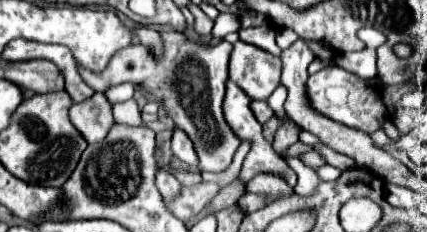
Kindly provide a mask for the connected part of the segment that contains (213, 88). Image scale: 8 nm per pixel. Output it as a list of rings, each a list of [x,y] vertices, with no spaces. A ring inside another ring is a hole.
[[[160,31],[160,35],[166,45],[162,61],[156,61],[142,45],[130,45],[112,57],[106,71],[80,75],[86,85],[98,93],[106,93],[106,89],[124,81],[134,81],[136,85],[142,85],[156,99],[164,101],[168,115],[172,115],[174,123],[190,137],[200,161],[200,171],[220,173],[232,163],[234,153],[242,143],[222,113],[228,79],[228,57],[232,45],[228,41],[220,41],[214,47],[198,45],[188,41],[184,33],[176,31]]]

